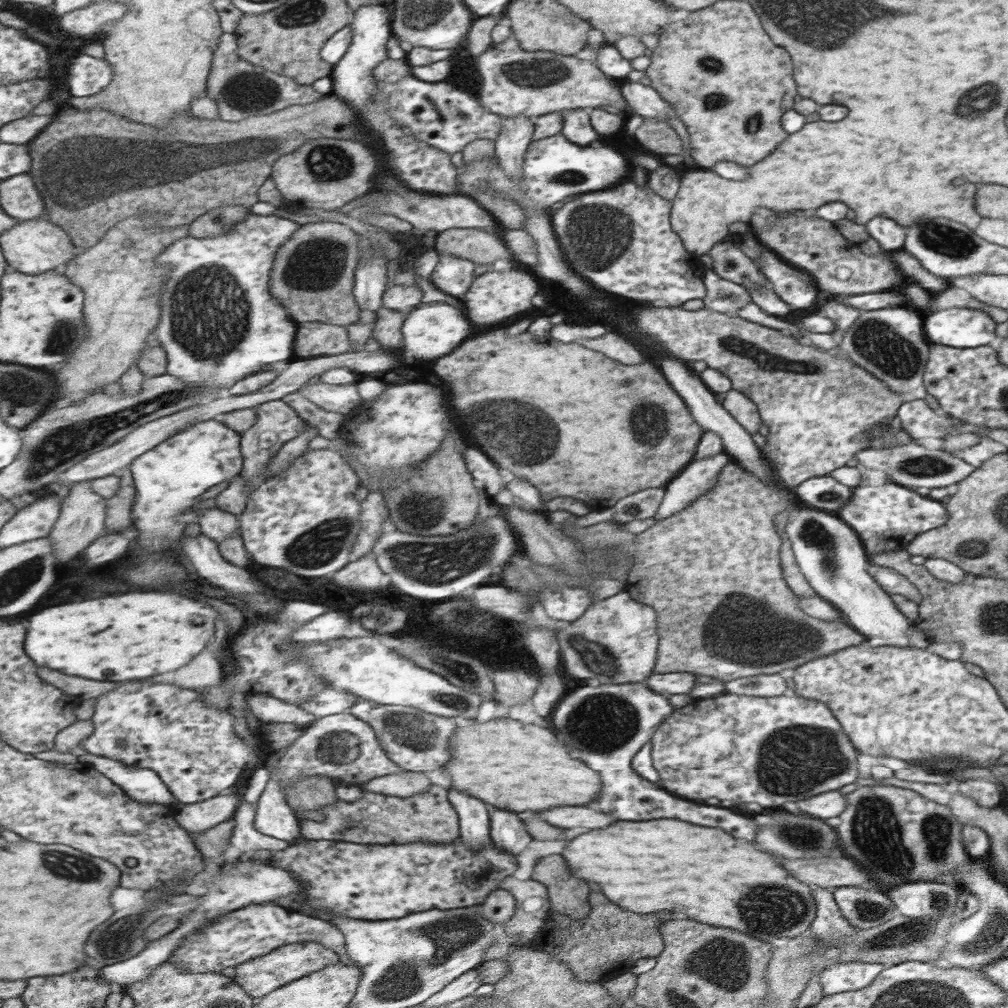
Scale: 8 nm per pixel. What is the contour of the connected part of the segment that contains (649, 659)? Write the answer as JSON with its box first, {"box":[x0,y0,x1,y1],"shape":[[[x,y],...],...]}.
{"box":[556,590,657,684],"shape":[[[621,590],[609,598],[591,603],[577,620],[557,629],[556,638],[561,650],[560,658],[565,658],[563,666],[567,674],[575,678],[597,678],[599,684],[641,683],[653,672],[657,659],[657,616],[653,607],[636,602],[627,591]]]}

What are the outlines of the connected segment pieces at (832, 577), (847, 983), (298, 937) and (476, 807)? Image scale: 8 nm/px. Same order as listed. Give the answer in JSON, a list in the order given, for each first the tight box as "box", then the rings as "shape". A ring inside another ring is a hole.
[{"box":[784,506,911,646],"shape":[[[795,506],[788,507],[788,510],[791,510],[791,512],[787,512],[788,521],[784,530],[787,533],[789,542],[791,542],[797,567],[815,594],[832,604],[835,609],[841,611],[844,621],[866,638],[876,636],[888,640],[891,645],[908,646],[906,632],[911,622],[906,619],[906,616],[903,616],[902,612],[899,612],[899,609],[895,608],[890,595],[883,592],[883,588],[869,574],[869,556],[866,554],[858,533],[850,526],[847,526],[835,514],[815,508],[803,510],[803,508],[795,508]]]},{"box":[819,961,884,996],"shape":[[[843,961],[827,965],[819,974],[823,996],[859,991],[870,986],[884,970],[883,964],[871,961]]]},{"box":[170,904,336,974],"shape":[[[252,904],[247,906],[247,908],[225,913],[225,916],[221,916],[219,920],[215,920],[213,924],[209,924],[205,930],[195,931],[195,934],[191,934],[189,938],[185,939],[185,944],[179,948],[179,952],[173,954],[170,960],[181,968],[181,971],[185,971],[185,973],[202,974],[221,972],[225,968],[236,969],[240,964],[248,960],[265,956],[279,948],[287,947],[287,945],[317,941],[317,938],[329,934],[333,928],[336,928],[336,926],[333,926],[331,922],[307,915],[303,912],[285,909],[281,905]]]},{"box":[451,788,490,850],"shape":[[[451,788],[451,804],[455,804],[455,812],[459,812],[459,834],[461,840],[471,844],[471,848],[479,850],[490,841],[490,822],[487,820],[485,804],[477,798],[461,794]]]}]

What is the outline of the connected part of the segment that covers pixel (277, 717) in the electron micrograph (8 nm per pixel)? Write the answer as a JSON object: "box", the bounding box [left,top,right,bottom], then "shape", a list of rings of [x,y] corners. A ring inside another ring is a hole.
{"box":[248,693,318,730],"shape":[[[261,693],[259,696],[249,696],[248,706],[256,718],[265,722],[295,723],[304,730],[314,725],[318,717],[307,710],[301,710],[299,705],[287,704],[270,694]]]}

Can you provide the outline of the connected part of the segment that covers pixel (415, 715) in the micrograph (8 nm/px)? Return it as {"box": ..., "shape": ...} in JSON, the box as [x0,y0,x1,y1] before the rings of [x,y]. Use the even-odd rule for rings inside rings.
{"box":[349,699,456,772],"shape":[[[361,699],[349,713],[367,721],[373,730],[377,732],[382,746],[386,749],[387,756],[395,761],[403,771],[425,772],[425,770],[437,770],[445,762],[448,762],[449,750],[447,742],[451,732],[456,730],[453,717],[435,716],[429,712],[412,711],[407,708],[394,705],[379,704],[373,701]]]}

